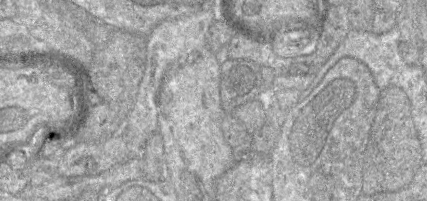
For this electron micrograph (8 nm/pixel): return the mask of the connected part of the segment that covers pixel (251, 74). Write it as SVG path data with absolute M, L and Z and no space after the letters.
M224 59L220 64L220 99L225 113L257 97L264 97L261 66L244 59Z

